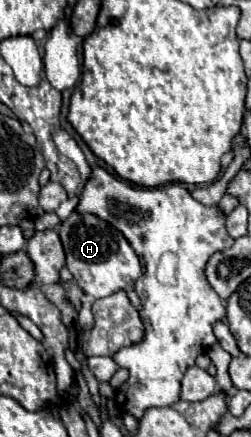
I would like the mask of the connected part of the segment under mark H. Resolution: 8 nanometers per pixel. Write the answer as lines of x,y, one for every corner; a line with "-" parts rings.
74,210
64,222
60,222
58,234
64,244
66,266
72,272
74,282
92,298
104,298
116,290
132,288
142,274
140,260
124,234
94,214
80,214

